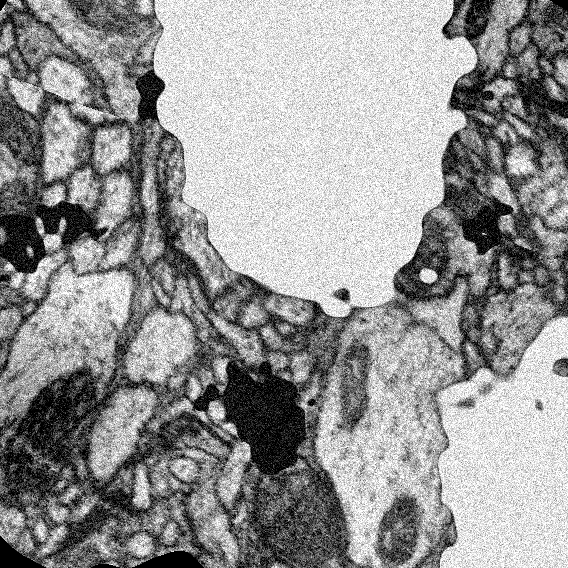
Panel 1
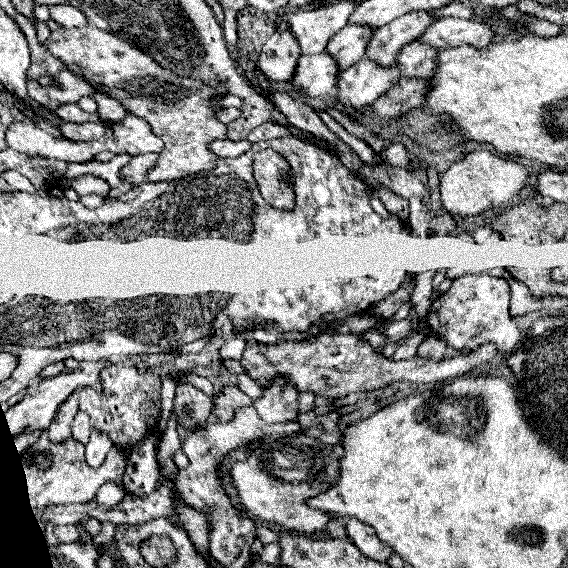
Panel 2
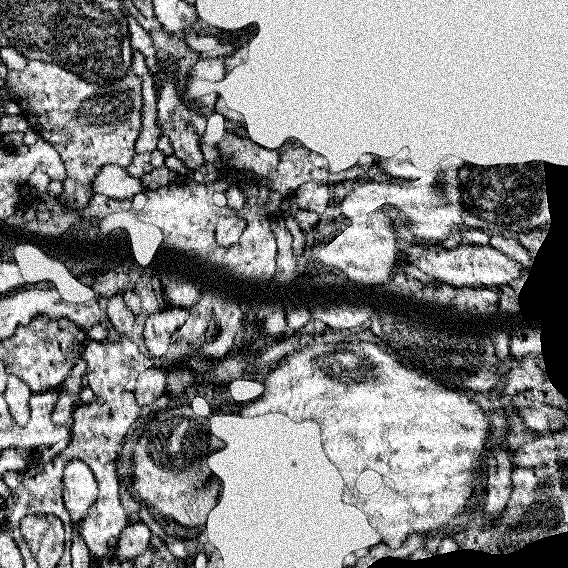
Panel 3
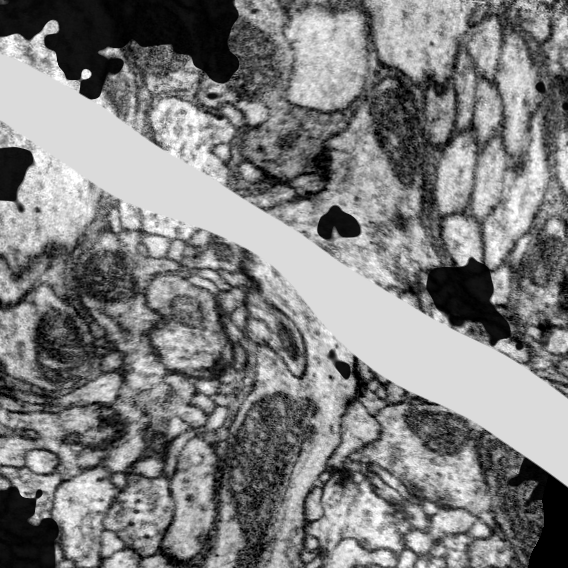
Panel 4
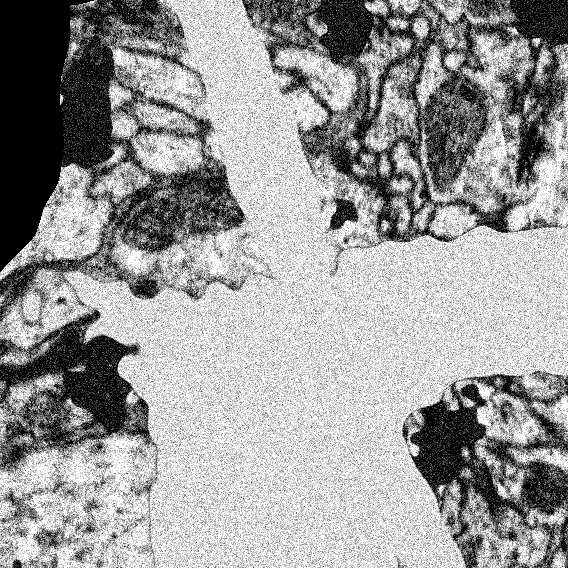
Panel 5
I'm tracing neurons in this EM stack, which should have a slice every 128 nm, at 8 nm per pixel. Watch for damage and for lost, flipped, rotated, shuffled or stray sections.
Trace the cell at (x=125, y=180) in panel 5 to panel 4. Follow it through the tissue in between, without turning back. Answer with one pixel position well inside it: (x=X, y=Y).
(x=439, y=111)

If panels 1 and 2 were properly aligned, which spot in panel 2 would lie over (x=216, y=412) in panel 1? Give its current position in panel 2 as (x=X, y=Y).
(x=491, y=279)

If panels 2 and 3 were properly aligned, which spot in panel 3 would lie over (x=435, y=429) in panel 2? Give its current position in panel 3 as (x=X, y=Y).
(x=296, y=383)

